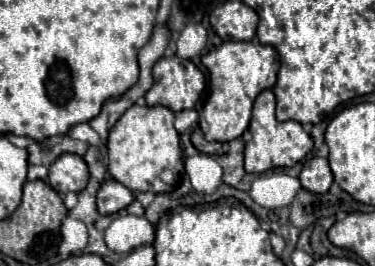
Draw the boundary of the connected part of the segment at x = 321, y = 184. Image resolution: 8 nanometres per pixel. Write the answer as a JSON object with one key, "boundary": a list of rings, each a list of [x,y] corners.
{"boundary":[[[311,158],[309,162],[305,162],[299,174],[299,182],[313,194],[325,194],[333,184],[333,174],[329,170],[327,158]]]}

